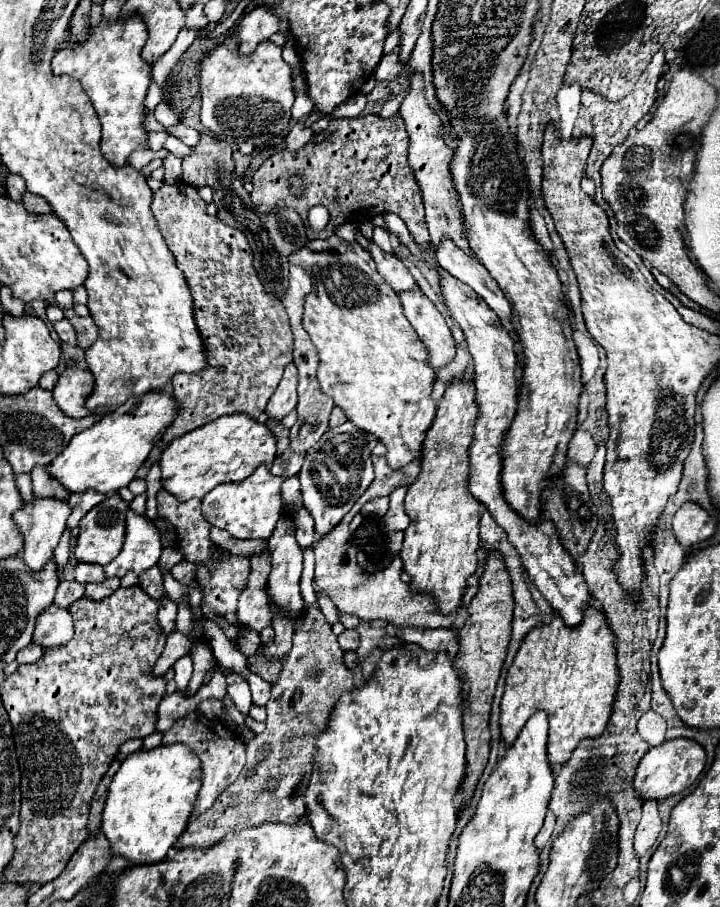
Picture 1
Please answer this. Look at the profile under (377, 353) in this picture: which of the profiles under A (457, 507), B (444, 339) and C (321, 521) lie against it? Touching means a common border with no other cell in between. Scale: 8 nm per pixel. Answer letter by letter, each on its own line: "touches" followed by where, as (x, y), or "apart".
A: touches (427, 432)
B: touches (416, 334)
C: touches (356, 426)

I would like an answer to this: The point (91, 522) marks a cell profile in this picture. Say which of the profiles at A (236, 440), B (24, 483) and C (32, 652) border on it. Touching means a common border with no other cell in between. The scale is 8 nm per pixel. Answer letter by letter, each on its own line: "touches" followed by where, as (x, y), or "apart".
A: apart
B: apart
C: apart

